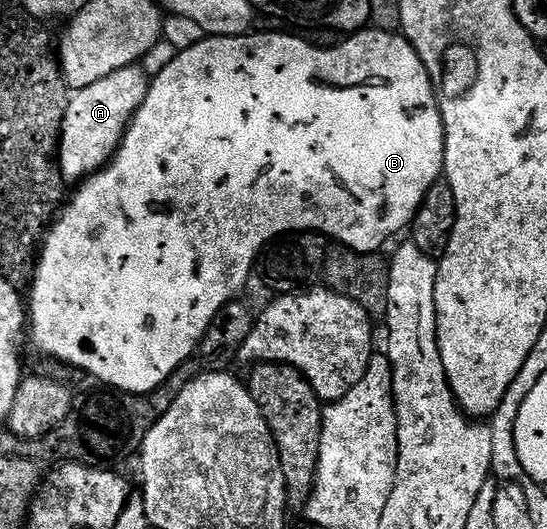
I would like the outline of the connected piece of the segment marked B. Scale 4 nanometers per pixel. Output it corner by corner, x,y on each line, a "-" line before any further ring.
366,28
355,33
347,42
342,42
339,46
330,46
327,50
321,50
318,46
309,46
302,38
293,38
290,34
254,34
247,32
240,38
215,38
206,36
195,46
175,53
174,59
159,72
153,75
148,96
144,96
144,104
135,112
130,119
130,127
126,129
121,144
118,146
113,158
108,165
99,170
96,174
91,174
89,178
81,183
82,186
74,194
74,199
70,203
67,201
61,207
60,213
55,217
51,227
46,232
46,237
40,247
40,253
36,259
32,285
28,294
28,334
34,337
34,342
46,354
51,354
54,358
59,358
62,362
67,362
70,366
79,366
82,370
87,370
94,378
99,378
99,383
113,388
118,392
128,394
148,394
153,392
157,386
163,386
166,381
174,375
174,371
183,365
182,362
189,354
193,355
198,349
204,332
210,327
210,321
215,318
223,306
235,297
234,294
250,278
250,270
255,269
258,255
270,245
276,238
284,234
295,232
317,232
335,243
348,246
351,250
359,250
365,254
373,254
381,251
382,245
389,240
393,234
398,234
402,229
409,227
414,221
414,214
418,210
419,204
424,200
424,196
432,188
432,184
443,177
446,164
446,125
442,123
442,113
438,107
438,95
434,89
434,84
430,80
430,73
424,68
420,56
414,50
413,44
407,42
405,37
388,30
377,28

